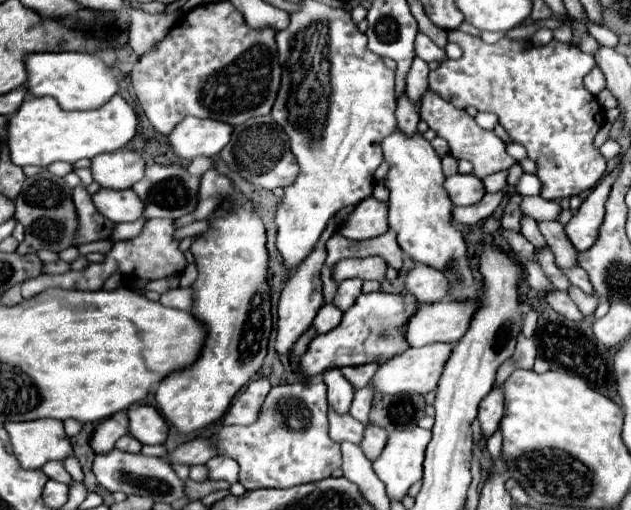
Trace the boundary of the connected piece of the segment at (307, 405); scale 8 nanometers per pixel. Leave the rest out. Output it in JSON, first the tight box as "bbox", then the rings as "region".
{"bbox":[213,381,341,489],"region":[[[297,381],[287,385],[277,385],[269,391],[261,411],[259,419],[249,427],[239,425],[221,425],[219,431],[213,435],[215,443],[219,443],[219,455],[227,455],[235,459],[241,467],[239,471],[239,483],[247,489],[285,489],[295,487],[301,483],[321,481],[329,477],[335,469],[341,467],[341,451],[335,441],[329,437],[329,425],[327,425],[327,385],[323,381]]]}

